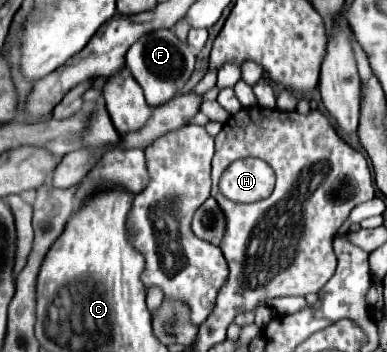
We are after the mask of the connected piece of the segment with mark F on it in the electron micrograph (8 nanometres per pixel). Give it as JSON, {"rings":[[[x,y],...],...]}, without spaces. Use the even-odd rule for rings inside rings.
{"rings":[[[156,30],[144,34],[138,42],[134,42],[126,54],[126,68],[134,76],[134,80],[142,86],[146,102],[150,106],[160,106],[168,100],[172,100],[182,86],[188,82],[188,78],[194,72],[194,54],[192,50],[176,38],[170,30]]]}

